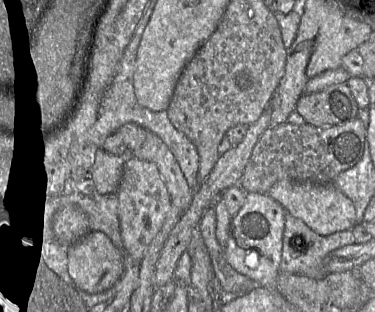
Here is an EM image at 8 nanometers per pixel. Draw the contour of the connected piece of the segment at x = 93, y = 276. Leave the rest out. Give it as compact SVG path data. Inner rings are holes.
M92 231L68 249L68 272L77 286L88 293L103 292L112 287L125 270L126 256L102 231Z

